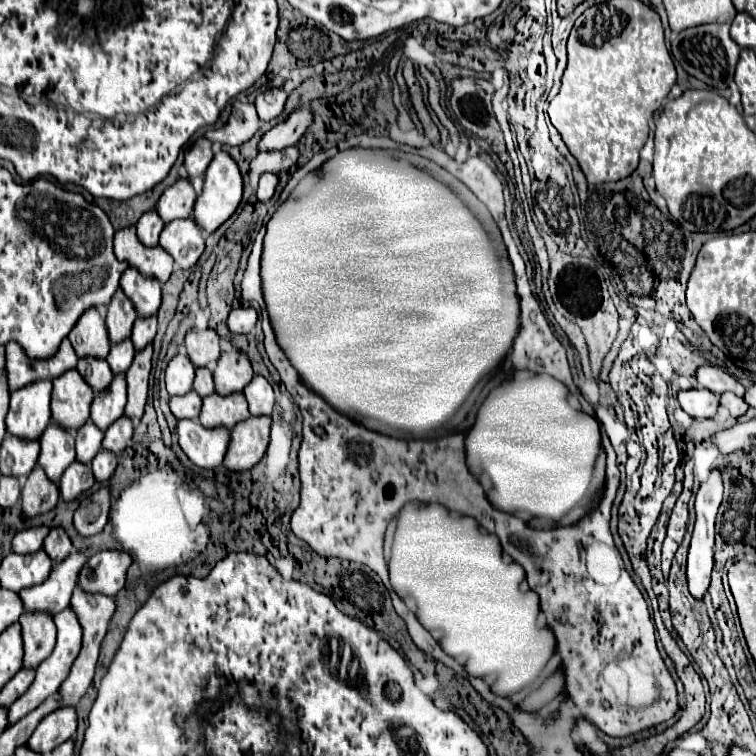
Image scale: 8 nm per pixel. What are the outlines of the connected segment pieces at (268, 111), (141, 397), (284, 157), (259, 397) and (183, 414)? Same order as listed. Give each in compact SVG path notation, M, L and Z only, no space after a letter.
M268 89L256 97L256 111L260 121L272 121L284 111L286 103L286 93L282 89Z
M152 345L138 353L132 361L132 367L126 371L126 385L128 385L128 403L124 417L138 421L144 415L144 405L148 397L148 377L150 377L150 359L152 359Z
M292 145L288 149L280 149L280 153L260 153L250 161L250 175L286 171L296 163L296 159L298 159L296 145Z
M256 375L254 381L250 381L248 389L244 389L244 397L254 417L274 413L274 403L276 403L274 391L272 391L272 385L262 375Z
M190 391L184 397L172 397L170 399L170 411L178 421L180 419L198 419L200 405L202 405L202 399L196 397L194 391Z

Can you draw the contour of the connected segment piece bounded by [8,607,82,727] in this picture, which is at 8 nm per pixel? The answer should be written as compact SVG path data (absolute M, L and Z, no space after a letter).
M70 607L64 609L64 613L58 613L58 615L54 617L54 625L56 625L56 629L58 629L56 647L54 647L52 655L46 657L46 659L38 665L38 669L36 669L36 679L34 679L34 683L30 685L30 689L28 689L22 697L18 697L18 699L8 707L8 727L12 727L18 719L26 717L30 711L34 711L38 705L42 705L52 693L58 691L58 687L62 685L62 681L66 679L66 675L68 675L68 671L70 671L70 667L72 667L72 661L76 659L76 653L80 651L80 641L82 641L80 623L76 621L76 615L72 613Z

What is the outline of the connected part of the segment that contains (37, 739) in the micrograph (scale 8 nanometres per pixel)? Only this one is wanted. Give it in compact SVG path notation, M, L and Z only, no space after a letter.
M74 707L56 709L52 713L48 713L38 723L38 727L34 729L34 733L26 745L34 753L46 755L52 749L56 749L58 745L62 745L64 741L72 739L74 735L76 735L76 711L74 711Z

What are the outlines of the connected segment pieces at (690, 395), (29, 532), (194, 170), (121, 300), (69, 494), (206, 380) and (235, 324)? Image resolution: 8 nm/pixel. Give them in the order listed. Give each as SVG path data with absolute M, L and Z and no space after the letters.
M688 389L676 393L680 407L698 419L710 419L718 411L718 397L708 389Z
M42 525L42 527L30 527L30 529L24 529L24 531L16 533L14 539L12 539L12 551L14 553L22 553L22 555L40 551L40 547L42 547L44 537L48 535L48 531L50 529Z
M204 137L196 139L184 153L184 169L190 177L200 177L204 175L206 167L212 161L212 143Z
M118 289L112 297L112 303L108 305L108 313L106 313L108 339L112 343L122 343L124 339L128 339L132 333L134 321L136 321L136 311L132 311L132 303Z
M74 461L64 471L64 477L60 479L58 489L60 489L60 497L64 501L74 501L82 493L86 493L92 485L94 485L94 481L92 481L92 471L88 469L88 465L80 465L78 461Z
M204 367L196 371L196 379L194 379L194 391L200 397L208 397L214 393L214 381L212 381L212 373Z
M236 307L236 309L232 309L232 313L228 317L228 329L234 335L250 333L256 325L256 319L258 319L258 315L252 307Z

